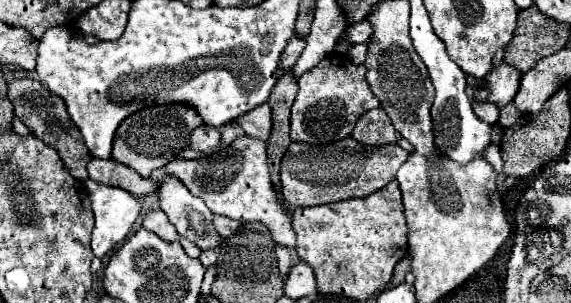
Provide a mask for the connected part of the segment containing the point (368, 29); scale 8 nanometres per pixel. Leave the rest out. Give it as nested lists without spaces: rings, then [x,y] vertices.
[[[364,19],[362,23],[356,23],[356,25],[348,27],[348,29],[346,29],[346,35],[348,35],[348,39],[354,41],[354,43],[368,43],[368,41],[372,39],[372,35],[374,35],[372,23],[370,23],[368,19]]]

